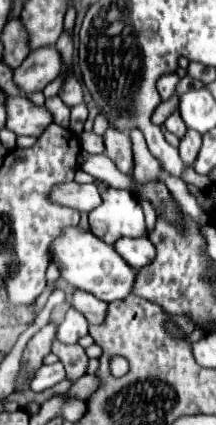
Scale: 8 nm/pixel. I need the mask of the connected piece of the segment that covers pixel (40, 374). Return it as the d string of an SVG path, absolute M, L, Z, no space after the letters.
M62 363L42 365L42 367L36 371L36 375L34 375L34 381L32 381L30 389L32 389L32 391L44 391L44 389L48 389L48 387L56 385L58 381L62 381L64 377L66 377L66 373L64 373Z

